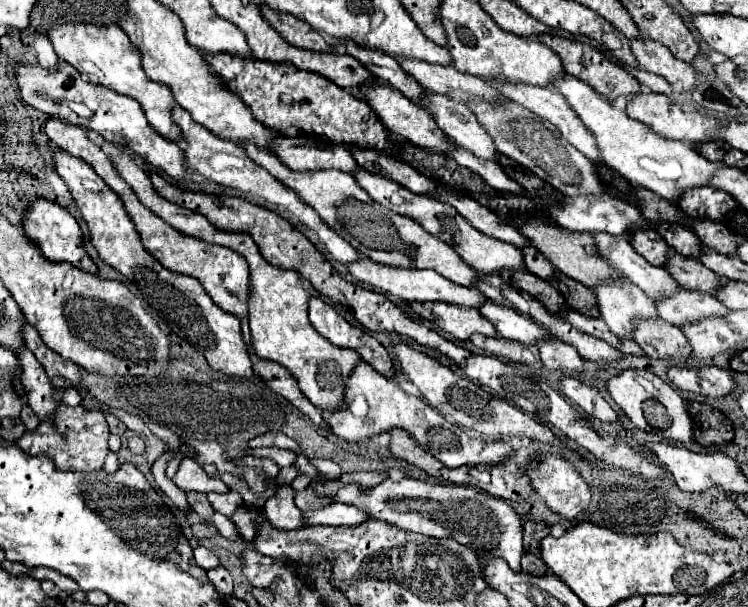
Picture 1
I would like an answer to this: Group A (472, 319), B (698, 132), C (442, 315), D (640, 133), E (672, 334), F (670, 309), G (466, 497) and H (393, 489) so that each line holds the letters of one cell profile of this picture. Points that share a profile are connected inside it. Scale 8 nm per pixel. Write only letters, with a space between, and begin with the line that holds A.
A C
B
D
E
F
G H

